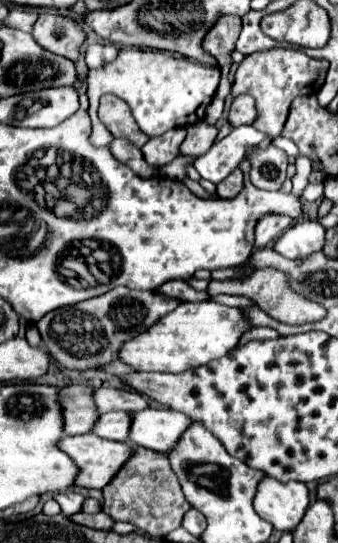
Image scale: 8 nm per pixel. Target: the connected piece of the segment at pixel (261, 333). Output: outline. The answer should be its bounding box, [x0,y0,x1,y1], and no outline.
[241,328,279,344]

